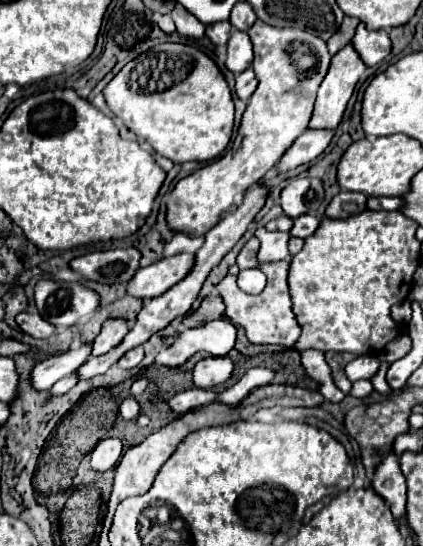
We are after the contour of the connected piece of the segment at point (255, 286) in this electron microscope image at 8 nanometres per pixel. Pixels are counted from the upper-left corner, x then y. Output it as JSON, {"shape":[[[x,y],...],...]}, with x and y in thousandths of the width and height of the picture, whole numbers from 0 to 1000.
{"shape":[[[596,491],[596,495],[567,495],[563,502],[563,524],[586,535],[586,538],[615,538],[629,524],[629,505],[610,495],[610,491]]]}

